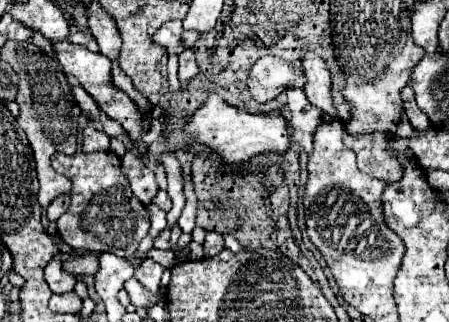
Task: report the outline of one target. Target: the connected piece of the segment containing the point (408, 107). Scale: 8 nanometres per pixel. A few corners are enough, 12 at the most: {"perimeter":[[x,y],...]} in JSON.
{"perimeter":[[410,85],[402,89],[404,113],[412,127],[430,131],[428,115],[416,105]]}

